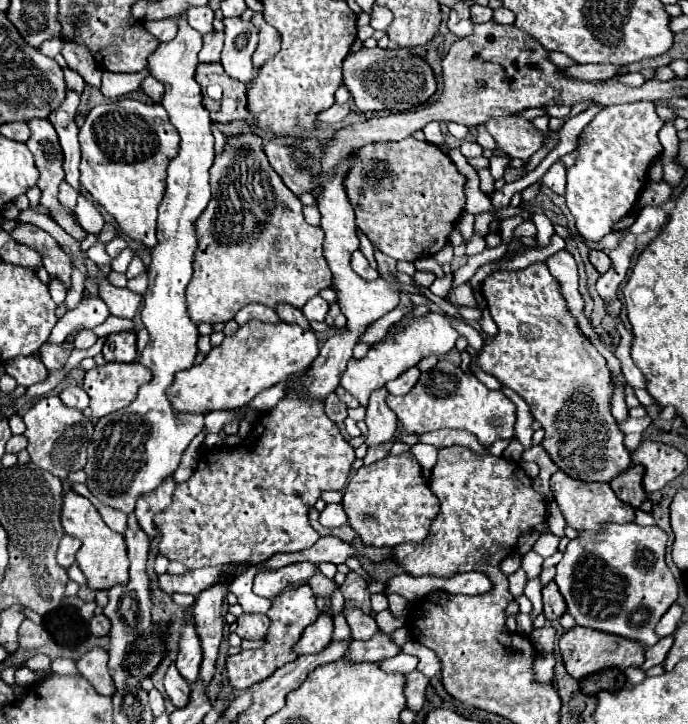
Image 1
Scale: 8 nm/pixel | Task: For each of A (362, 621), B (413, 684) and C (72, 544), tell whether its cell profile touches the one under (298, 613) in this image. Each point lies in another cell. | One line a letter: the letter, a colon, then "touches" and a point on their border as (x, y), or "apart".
A: apart
B: apart
C: apart

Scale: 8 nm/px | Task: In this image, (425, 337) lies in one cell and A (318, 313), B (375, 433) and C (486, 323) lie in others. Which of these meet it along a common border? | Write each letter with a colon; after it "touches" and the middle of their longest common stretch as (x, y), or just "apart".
A: apart
B: touches (372, 393)
C: apart

